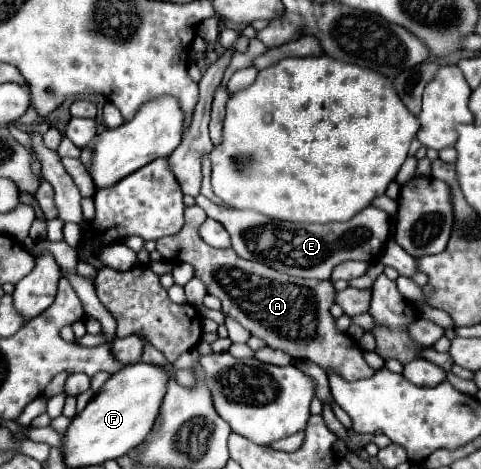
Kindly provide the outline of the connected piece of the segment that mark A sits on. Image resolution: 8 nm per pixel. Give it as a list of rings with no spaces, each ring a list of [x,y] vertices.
[[[197,205],[186,207],[184,217],[183,229],[177,235],[159,239],[157,251],[167,261],[191,263],[195,267],[195,275],[203,279],[209,295],[221,299],[223,313],[237,319],[251,335],[263,339],[269,347],[283,349],[295,359],[313,361],[325,371],[339,371],[339,375],[345,375],[347,381],[375,375],[375,369],[365,363],[357,343],[335,327],[329,307],[335,303],[337,291],[331,281],[283,275],[263,263],[241,259],[233,249],[215,249],[199,235],[199,227],[207,219],[204,210]]]

